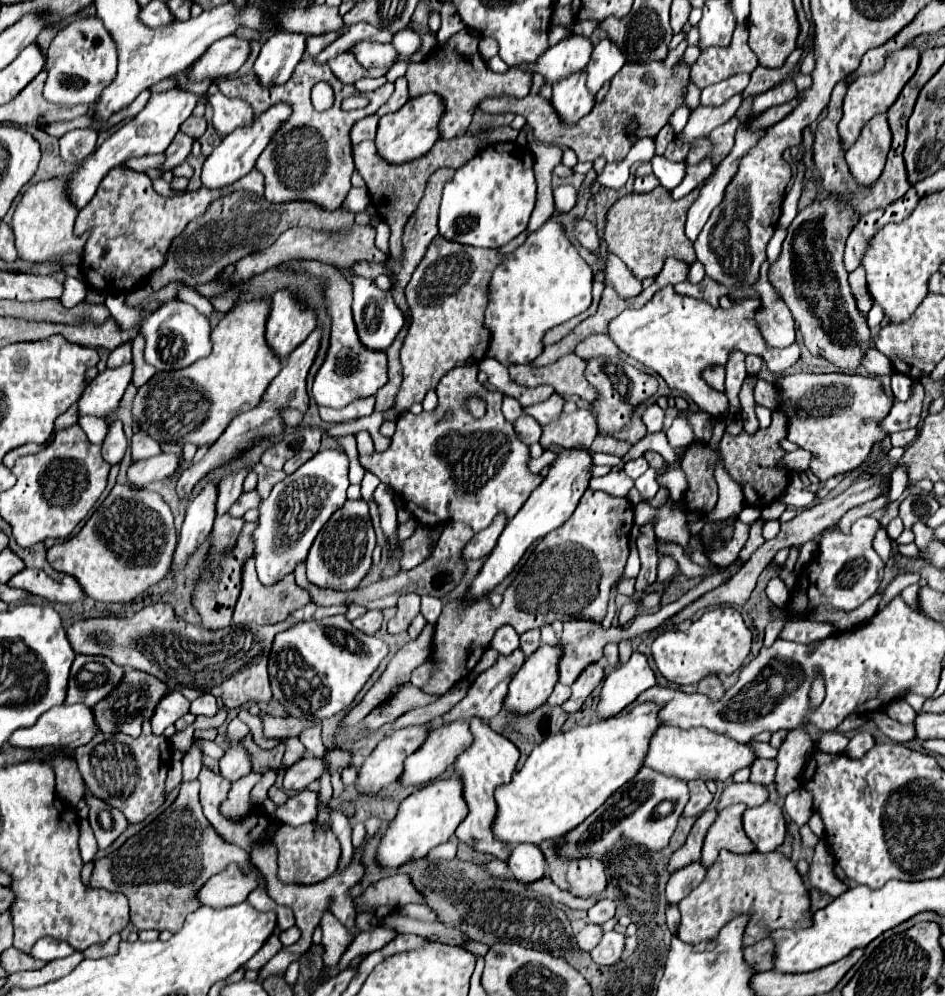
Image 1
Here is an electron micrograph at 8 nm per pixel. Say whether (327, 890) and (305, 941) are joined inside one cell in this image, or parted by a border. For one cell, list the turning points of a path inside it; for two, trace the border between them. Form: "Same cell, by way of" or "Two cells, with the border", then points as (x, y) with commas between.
Same cell, by way of (306, 939)

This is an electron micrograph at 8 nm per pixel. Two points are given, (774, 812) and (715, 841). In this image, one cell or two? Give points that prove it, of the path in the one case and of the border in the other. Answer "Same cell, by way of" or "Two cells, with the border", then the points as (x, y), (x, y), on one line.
Two cells, with the border (746, 808), (742, 816), (743, 829), (745, 830), (747, 837), (749, 837), (749, 839), (751, 839), (751, 841), (754, 843), (756, 850)

